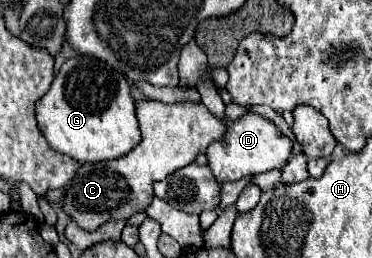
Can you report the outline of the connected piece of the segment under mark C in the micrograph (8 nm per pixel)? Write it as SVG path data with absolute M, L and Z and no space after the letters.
M142 100L136 104L136 118L142 130L142 142L128 154L116 160L84 164L72 182L66 186L64 210L86 232L96 230L108 220L128 220L134 212L146 210L152 202L152 184L164 180L174 170L188 166L198 154L204 154L208 144L224 136L226 122L212 116L202 102L164 104L158 100Z

